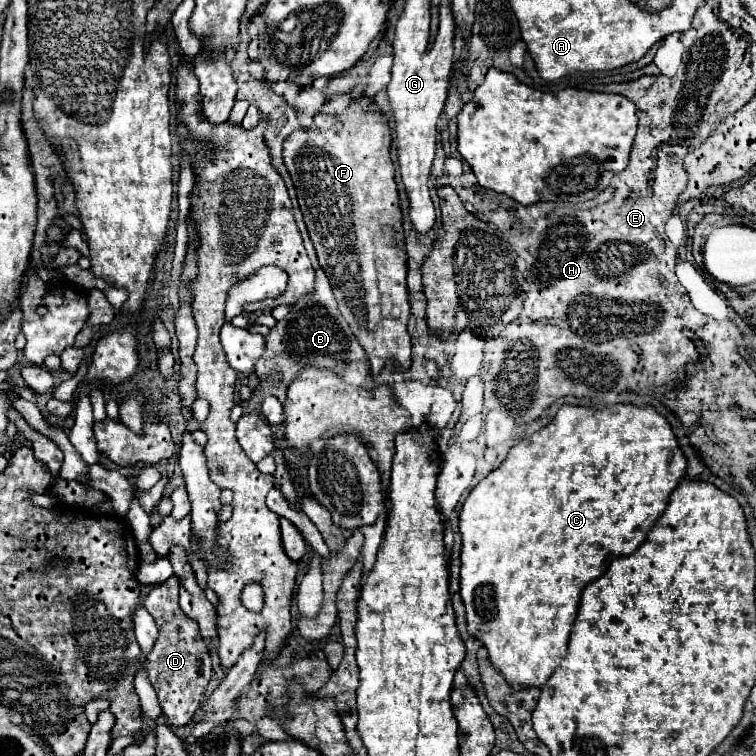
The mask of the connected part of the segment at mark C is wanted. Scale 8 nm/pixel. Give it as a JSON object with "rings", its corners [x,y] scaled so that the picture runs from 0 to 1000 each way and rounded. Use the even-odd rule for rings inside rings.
{"rings":[[[746,534],[733,556],[709,571],[701,582],[685,585],[669,603],[661,619],[648,624],[638,638],[632,638],[619,653],[611,675],[608,675],[608,706],[611,706],[611,751],[608,751],[608,788],[616,802],[619,836],[635,847],[635,852],[646,860],[646,870],[651,881],[667,892],[669,902],[680,907],[680,913],[690,910],[717,910],[720,899],[725,899],[733,886],[741,881],[743,868],[749,865],[751,844],[757,825],[765,812],[765,796],[772,775],[786,770],[804,754],[807,743],[820,735],[836,733],[857,709],[870,683],[878,677],[889,648],[899,640],[907,624],[907,606],[897,593],[892,571],[878,550],[873,550],[862,537],[839,537],[839,534],[812,534],[807,540],[775,540],[775,537],[751,537]]]}

